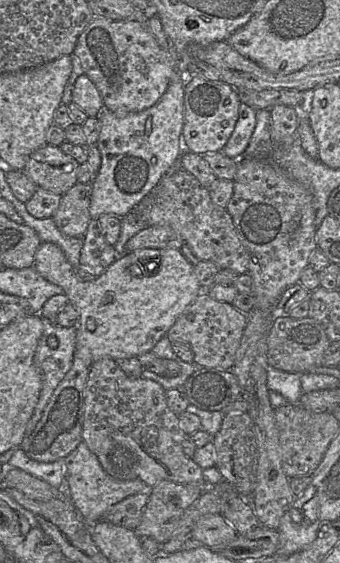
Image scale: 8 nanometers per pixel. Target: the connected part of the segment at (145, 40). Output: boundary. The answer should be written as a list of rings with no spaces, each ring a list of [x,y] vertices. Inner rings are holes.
[[[93,17],[89,25],[80,34],[73,54],[79,58],[84,74],[92,80],[99,90],[104,108],[116,114],[140,112],[152,107],[181,73],[181,60],[173,45],[172,49],[161,47],[151,33],[147,22]]]

